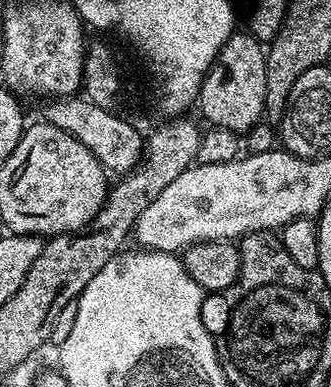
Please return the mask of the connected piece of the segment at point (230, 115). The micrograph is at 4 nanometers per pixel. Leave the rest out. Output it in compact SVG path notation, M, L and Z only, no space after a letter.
M232 33L219 50L199 90L197 108L211 127L225 127L236 133L246 133L265 115L265 77L267 52L264 44L250 33Z

